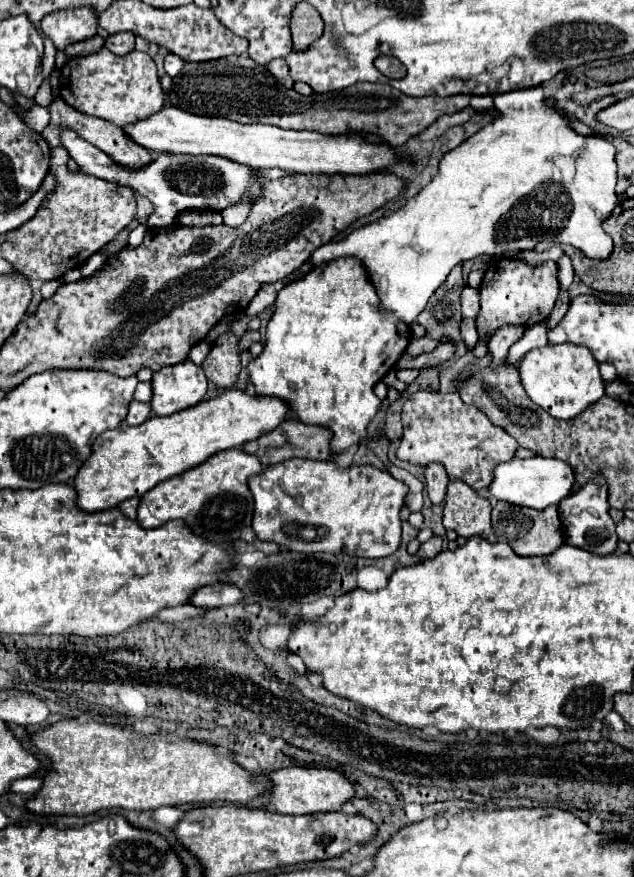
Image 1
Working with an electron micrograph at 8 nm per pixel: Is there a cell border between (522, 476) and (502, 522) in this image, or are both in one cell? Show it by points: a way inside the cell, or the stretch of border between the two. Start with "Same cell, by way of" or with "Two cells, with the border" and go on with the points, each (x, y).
Two cells, with the border (498, 501), (510, 502), (511, 504), (516, 504), (517, 506), (534, 508), (535, 510), (544, 510), (545, 508), (551, 507), (552, 505), (558, 505)

